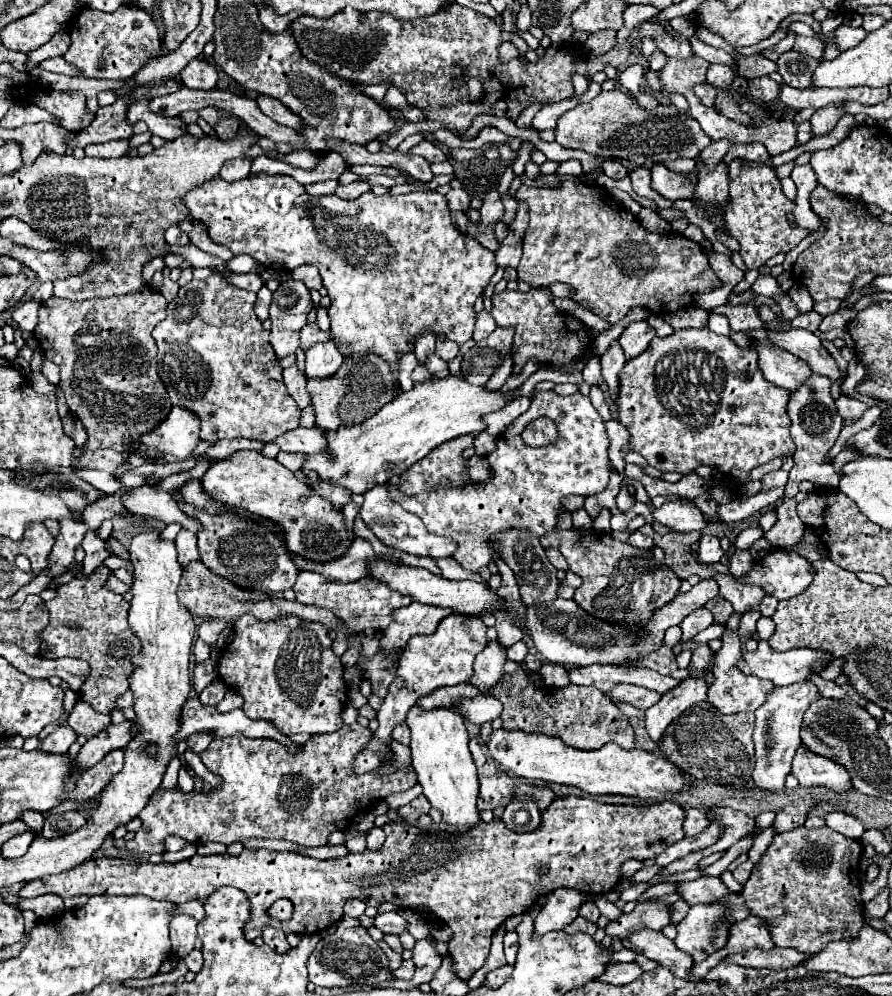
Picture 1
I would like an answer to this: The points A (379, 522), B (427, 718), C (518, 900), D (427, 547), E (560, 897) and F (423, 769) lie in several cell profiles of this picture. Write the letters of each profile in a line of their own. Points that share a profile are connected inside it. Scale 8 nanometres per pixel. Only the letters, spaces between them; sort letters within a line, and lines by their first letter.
A D
B F
C
E

